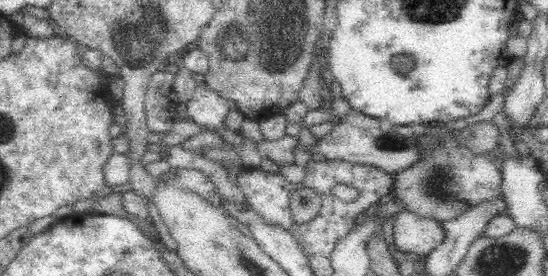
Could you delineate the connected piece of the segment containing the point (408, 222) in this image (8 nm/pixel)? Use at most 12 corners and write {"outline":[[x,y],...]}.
{"outline":[[394,215],[394,246],[411,258],[442,243],[442,221]]}

